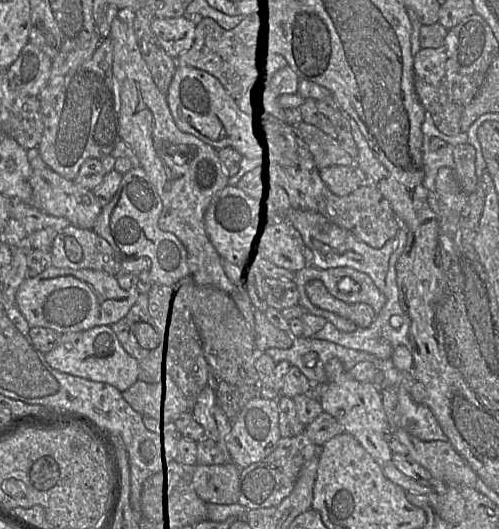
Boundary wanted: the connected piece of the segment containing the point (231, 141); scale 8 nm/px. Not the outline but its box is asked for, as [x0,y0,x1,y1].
[166,65,294,168]

